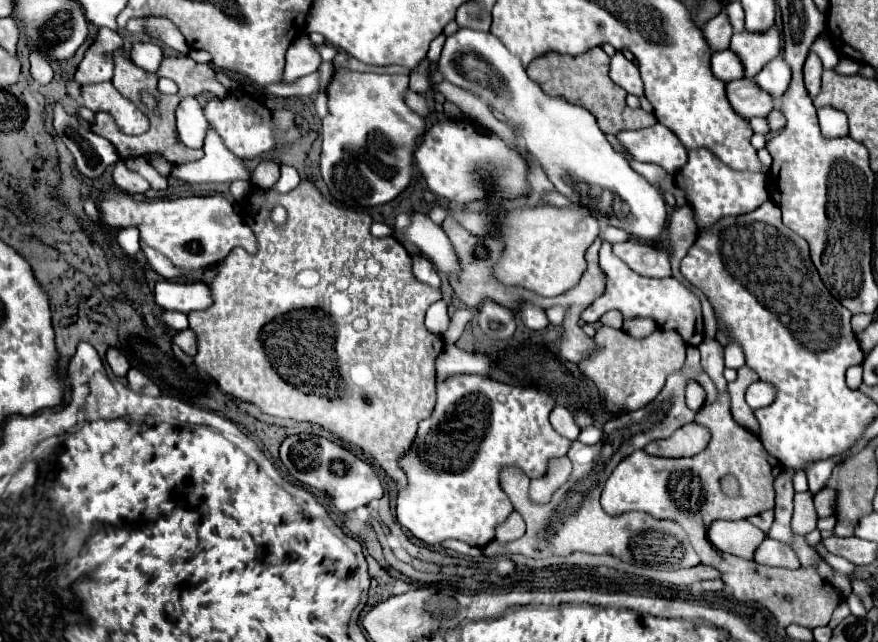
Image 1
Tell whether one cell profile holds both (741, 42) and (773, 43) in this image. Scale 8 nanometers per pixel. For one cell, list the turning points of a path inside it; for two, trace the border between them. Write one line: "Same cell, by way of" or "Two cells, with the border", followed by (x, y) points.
Same cell, by way of (755, 39)

